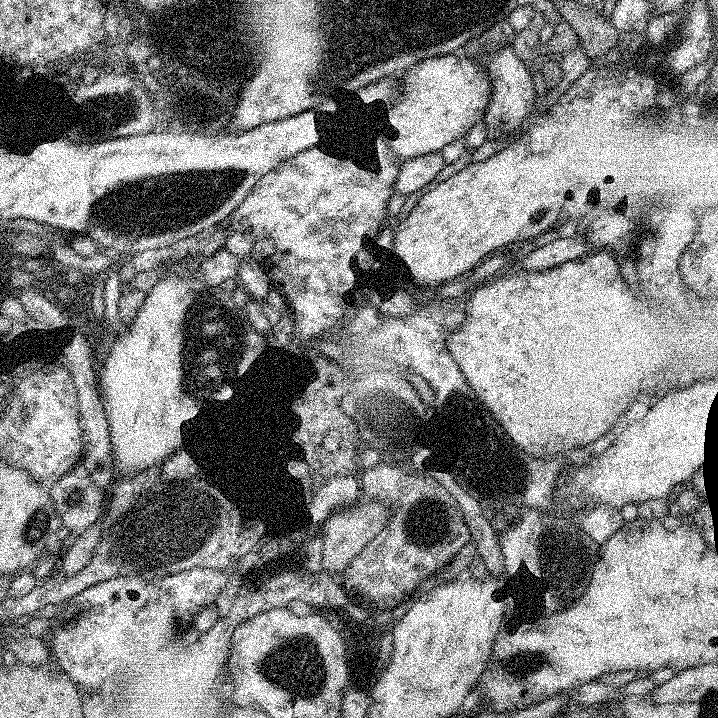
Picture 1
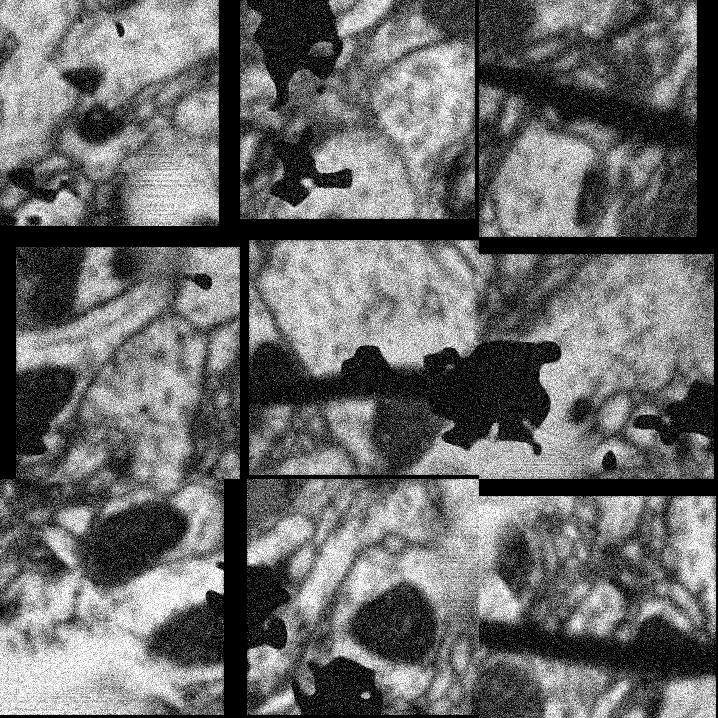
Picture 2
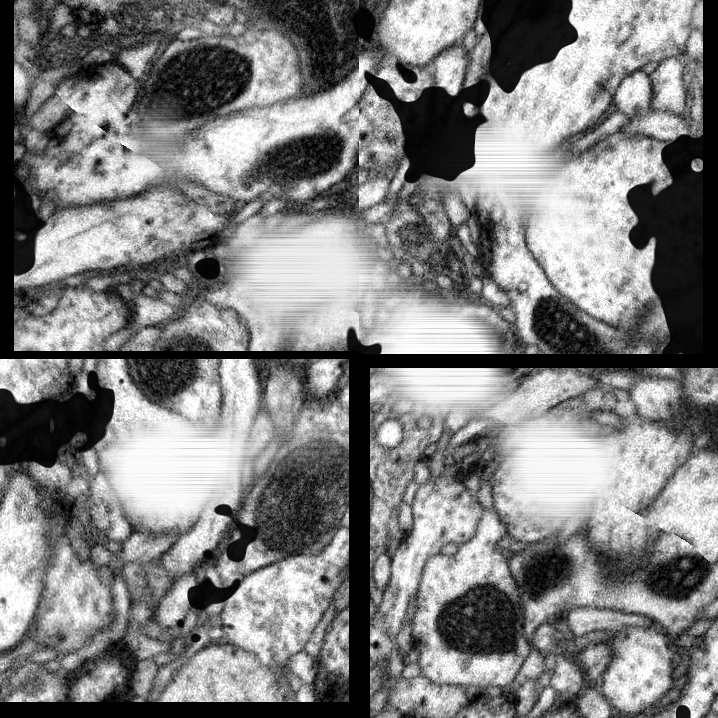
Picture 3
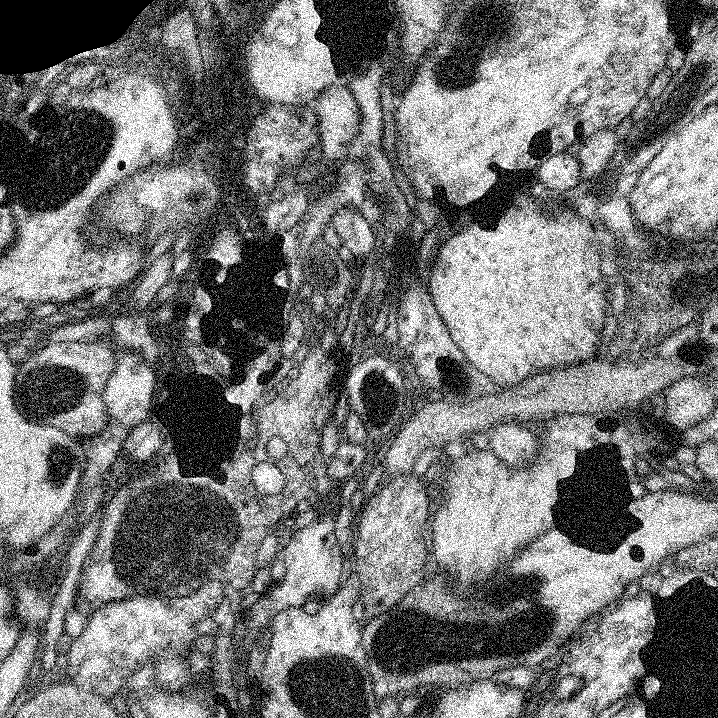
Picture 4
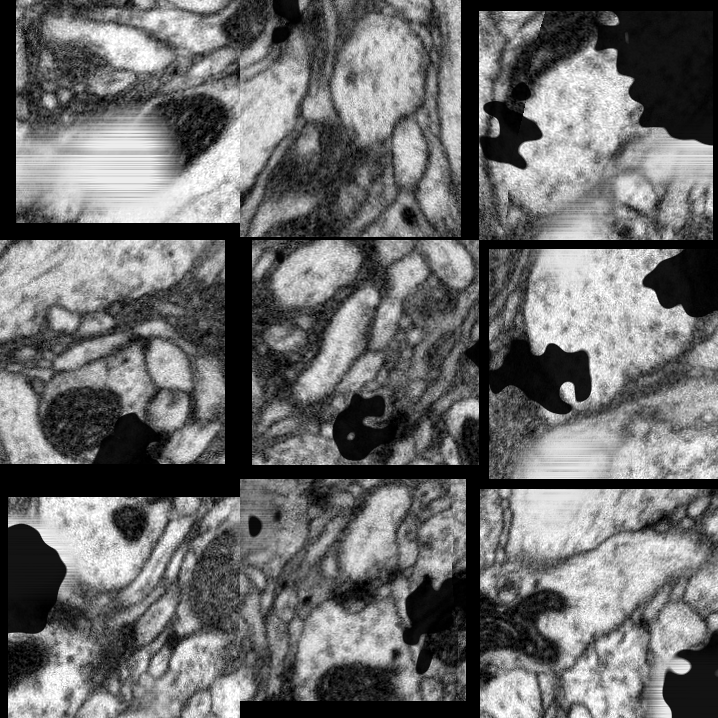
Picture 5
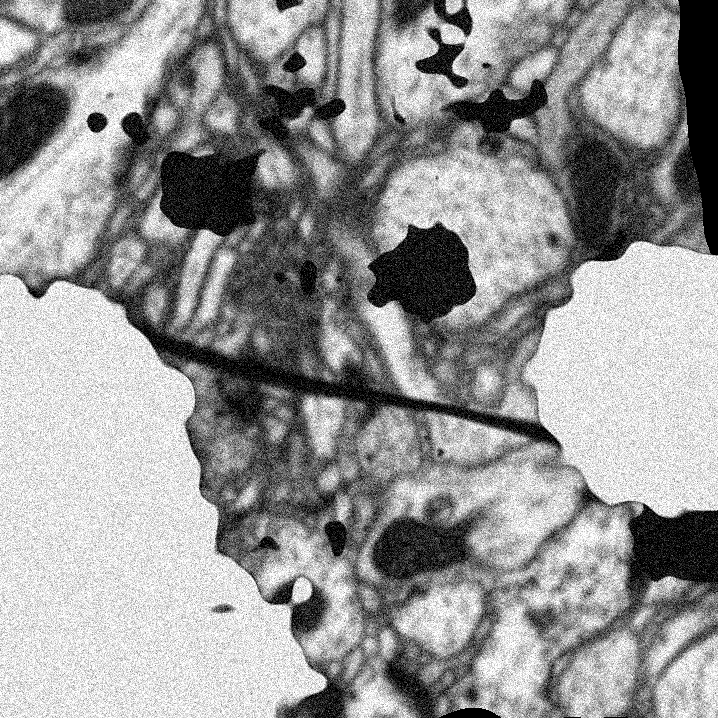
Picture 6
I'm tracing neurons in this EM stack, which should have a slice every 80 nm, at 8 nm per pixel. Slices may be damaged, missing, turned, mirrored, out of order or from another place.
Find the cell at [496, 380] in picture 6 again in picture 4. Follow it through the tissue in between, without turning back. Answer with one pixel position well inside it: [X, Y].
[514, 444]

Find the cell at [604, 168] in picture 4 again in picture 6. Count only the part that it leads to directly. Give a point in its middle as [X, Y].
[533, 72]

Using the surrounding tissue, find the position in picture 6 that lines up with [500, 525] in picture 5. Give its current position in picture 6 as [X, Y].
[420, 445]

